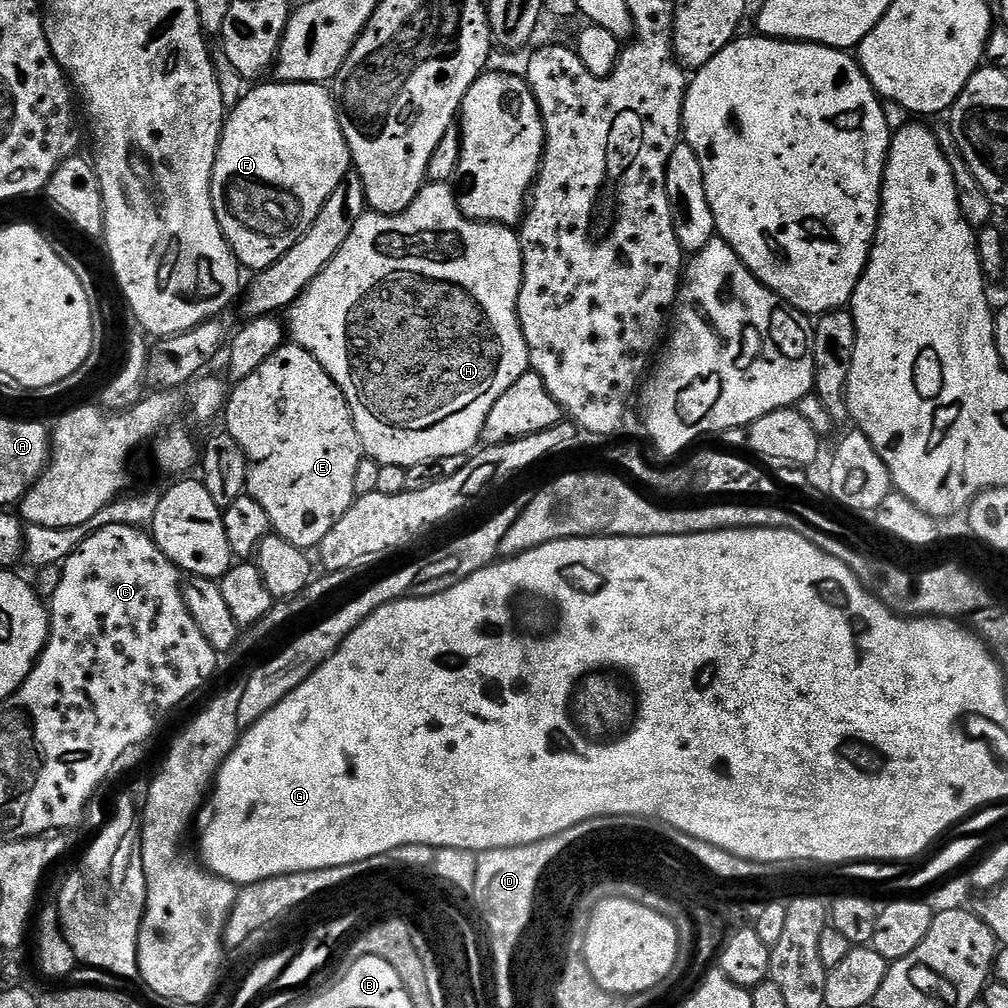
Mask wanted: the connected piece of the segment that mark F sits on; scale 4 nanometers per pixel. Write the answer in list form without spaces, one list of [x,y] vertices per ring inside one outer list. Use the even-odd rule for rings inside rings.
[[[260,82],[249,87],[252,89],[237,102],[236,109],[233,112],[231,109],[227,113],[224,129],[220,135],[220,145],[216,151],[216,161],[212,167],[212,205],[216,211],[220,228],[224,231],[224,236],[237,260],[245,269],[252,268],[251,270],[263,270],[274,262],[278,262],[278,258],[282,258],[282,254],[286,254],[286,250],[290,250],[294,246],[294,242],[298,242],[298,238],[302,238],[302,234],[306,234],[308,227],[318,218],[326,198],[330,198],[330,194],[334,194],[334,190],[338,190],[340,183],[349,176],[354,168],[348,143],[342,134],[340,109],[337,108],[331,91],[324,84],[264,83]]]

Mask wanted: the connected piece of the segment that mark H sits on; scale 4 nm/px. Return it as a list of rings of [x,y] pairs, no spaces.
[[[428,182],[404,212],[387,216],[368,210],[362,218],[358,218],[358,222],[354,222],[354,230],[350,230],[350,238],[342,242],[342,250],[334,254],[326,270],[322,270],[322,274],[318,274],[292,307],[287,309],[286,332],[291,343],[305,348],[323,366],[326,374],[330,374],[338,390],[342,390],[352,411],[360,447],[376,463],[409,468],[447,456],[467,457],[481,443],[490,406],[494,406],[494,402],[498,402],[498,398],[502,398],[502,394],[506,394],[506,390],[510,390],[510,386],[514,386],[514,382],[518,382],[518,378],[522,378],[522,374],[530,368],[526,338],[520,329],[520,315],[516,309],[523,277],[524,259],[519,235],[507,224],[467,220],[460,213],[458,196],[451,183]]]

